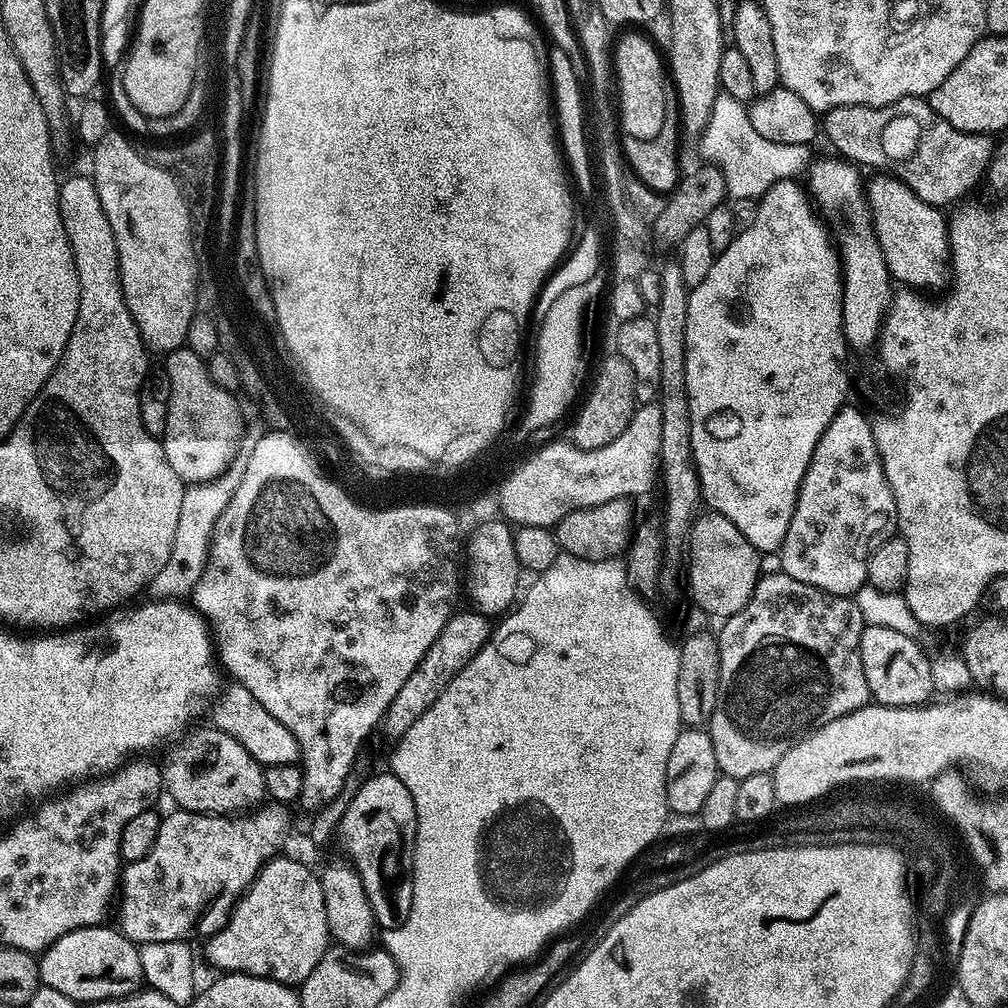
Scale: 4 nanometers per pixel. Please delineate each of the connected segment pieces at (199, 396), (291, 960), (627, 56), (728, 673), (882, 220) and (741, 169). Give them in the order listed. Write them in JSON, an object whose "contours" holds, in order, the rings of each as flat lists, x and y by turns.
{"contours":[[[187,346,167,353,165,360,168,361,163,361,162,366,168,371,172,391,166,414,166,430,162,437,166,462,170,462,174,474,178,474,185,485,217,481,233,467,232,459,235,458,236,447,240,444,240,408,236,405,237,397,215,384,208,373,205,357,194,354]],[[281,854,275,860,269,860,264,869,257,874,247,892,236,902,227,924,220,932,214,933,207,941,204,952,214,967,225,973,245,972,247,976,265,976,267,980,276,980,279,984,299,986,318,966,324,953,330,947,328,923,326,922,326,902,322,898,320,877,311,872,300,860,291,860,287,854]],[[624,36,614,44,614,67,616,87,618,89,618,124,624,136,633,136,649,140,662,130,662,117,666,102,662,102,662,94,666,87,666,64,660,61,656,48,644,36]],[[769,572,761,575,760,581,754,586,754,594,738,614,727,617,718,631,720,642,720,681,718,682,718,698,708,719,706,731,708,737,714,742,714,758,718,762,721,773,732,776,735,780,742,781,748,775,759,772,771,773,777,762,792,749,797,740,804,739,809,732,815,732,821,724,834,722,834,718,842,718,854,710,863,708,869,703,870,693,866,682,866,670,862,670,860,657,860,639,866,627,862,613,858,610,855,599,851,596,835,596,829,592,818,590,806,582,798,582,798,578,790,578,785,572]],[[876,174,876,176,871,181,870,179,866,184,866,197,868,200,868,210,872,215,872,225,874,226,874,234,878,238,878,246,882,246,882,254,886,258,886,266,888,267,889,273,893,281,900,282,902,280,903,285,912,288,923,288,922,286,936,286,943,282,945,283,946,277,950,272,950,253,948,250,948,226,946,223,946,216,939,207,922,202,922,198,918,198,918,194,914,194,914,190,910,190,910,186,906,186,902,183,897,176,891,174]],[[723,94,714,98,709,118,699,136,701,154,708,159,705,161,709,165,719,167,731,199,755,201,779,180,799,177,799,172,801,175,814,160,813,149,809,145,766,142,766,138,762,138,762,134,750,126,746,105,738,102,738,98]]]}

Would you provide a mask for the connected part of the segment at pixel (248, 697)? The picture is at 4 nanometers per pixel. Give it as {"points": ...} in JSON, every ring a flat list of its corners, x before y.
{"points":[[230,684,215,706,212,718,215,727,230,734,240,745,245,746,247,753,263,767,299,761,300,748,290,730,278,722,241,684]]}

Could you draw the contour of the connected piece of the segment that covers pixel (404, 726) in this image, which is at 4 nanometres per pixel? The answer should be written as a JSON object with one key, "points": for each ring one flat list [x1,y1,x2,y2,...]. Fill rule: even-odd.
{"points":[[475,610,460,611,453,611,446,626,442,626,442,634,438,634,438,638,430,642,430,650,426,650,422,662,418,662,414,674,406,678,402,690,398,690,394,702,390,702,390,706,384,711,382,728,385,728,391,738,404,736,406,730,410,730,410,726,414,726,414,722,418,722,418,718,426,714,430,706,434,706,438,694,446,690,448,683,479,654,482,646,486,646,486,642,491,638,494,624,489,617]]}

